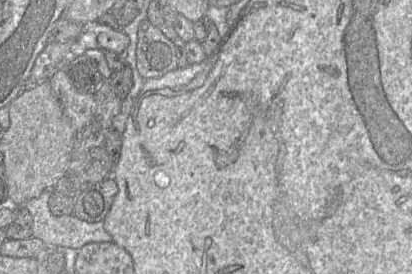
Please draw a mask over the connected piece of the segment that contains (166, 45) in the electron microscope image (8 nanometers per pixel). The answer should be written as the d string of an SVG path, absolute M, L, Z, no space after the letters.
M148 20L138 27L136 57L137 69L145 80L179 68L174 43Z

